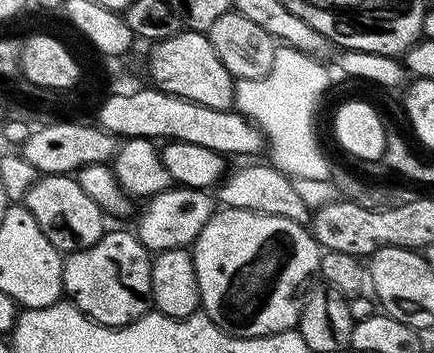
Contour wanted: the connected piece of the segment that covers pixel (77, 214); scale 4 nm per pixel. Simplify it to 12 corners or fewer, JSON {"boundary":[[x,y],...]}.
{"boundary":[[45,175],[25,206],[61,253],[105,233],[103,210],[71,175]]}

